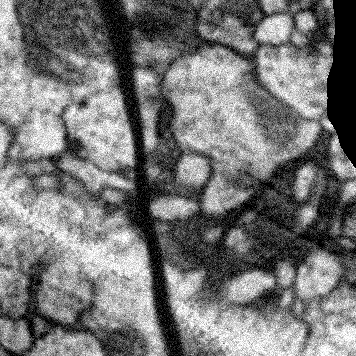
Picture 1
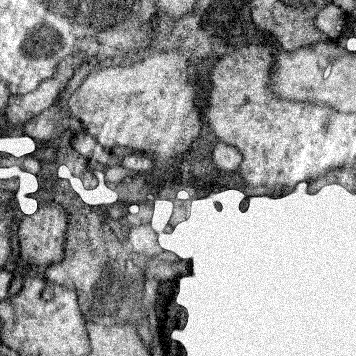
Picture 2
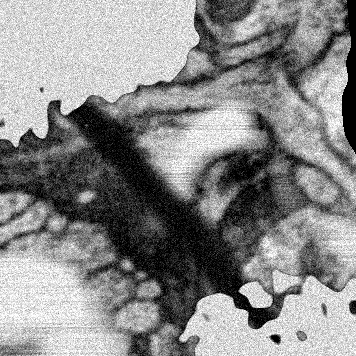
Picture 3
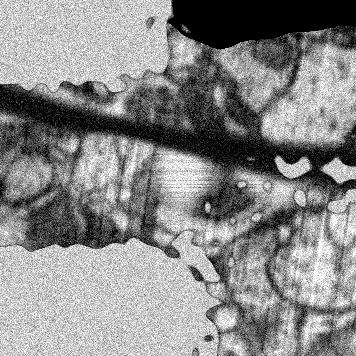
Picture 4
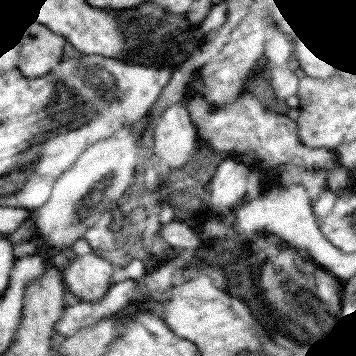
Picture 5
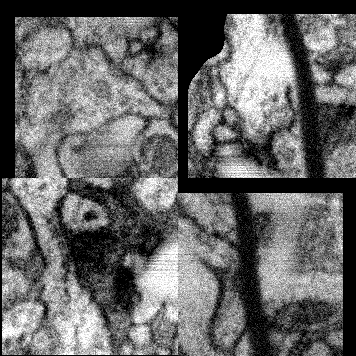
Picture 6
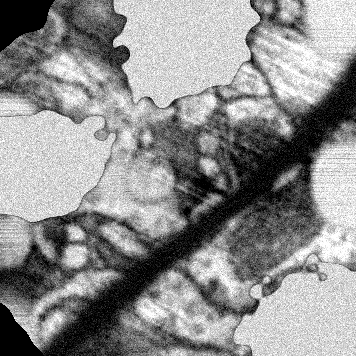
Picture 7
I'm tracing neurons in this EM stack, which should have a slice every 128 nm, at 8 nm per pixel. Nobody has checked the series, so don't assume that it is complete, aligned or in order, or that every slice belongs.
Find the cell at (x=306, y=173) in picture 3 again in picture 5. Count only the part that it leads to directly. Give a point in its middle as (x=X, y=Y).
(x=43, y=48)

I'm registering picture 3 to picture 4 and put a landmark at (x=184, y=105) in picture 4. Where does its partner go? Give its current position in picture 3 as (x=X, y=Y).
(x=246, y=190)

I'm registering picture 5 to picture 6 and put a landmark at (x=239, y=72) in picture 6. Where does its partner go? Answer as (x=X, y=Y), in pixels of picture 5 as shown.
(x=110, y=347)

